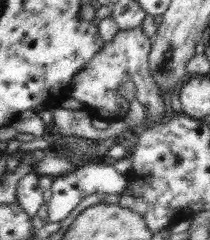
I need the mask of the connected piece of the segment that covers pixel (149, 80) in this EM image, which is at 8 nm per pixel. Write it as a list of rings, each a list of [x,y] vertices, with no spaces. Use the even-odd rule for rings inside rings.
[[[142,26],[133,29],[119,30],[114,38],[97,53],[92,62],[87,63],[83,70],[73,79],[73,91],[70,97],[78,99],[86,108],[87,113],[93,117],[107,120],[109,123],[125,119],[131,110],[129,100],[125,100],[117,89],[125,81],[133,81],[137,95],[135,100],[139,103],[157,103],[159,91],[153,76],[149,74],[149,51],[151,51],[152,38],[147,37]]]

